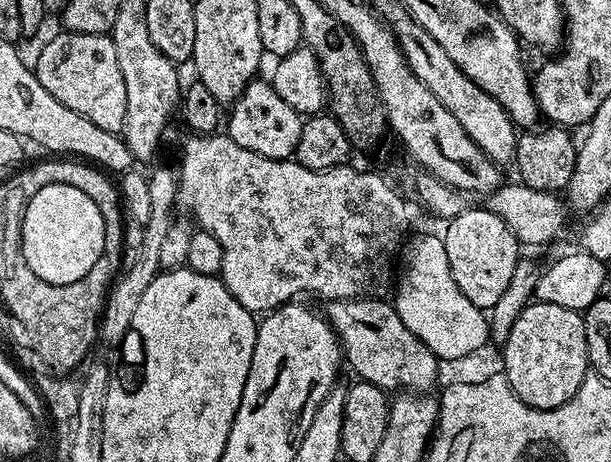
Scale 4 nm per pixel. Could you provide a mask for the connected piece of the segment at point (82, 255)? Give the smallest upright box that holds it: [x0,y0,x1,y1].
[23,184,105,284]

